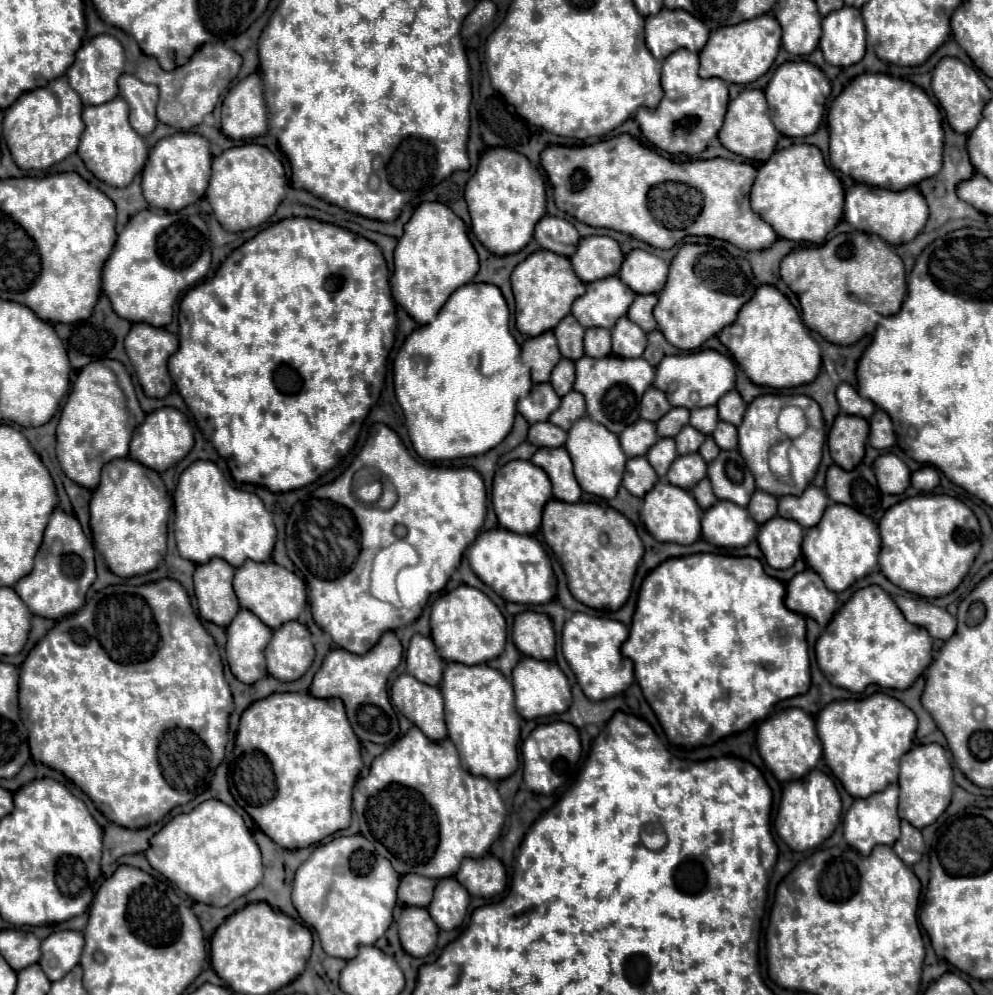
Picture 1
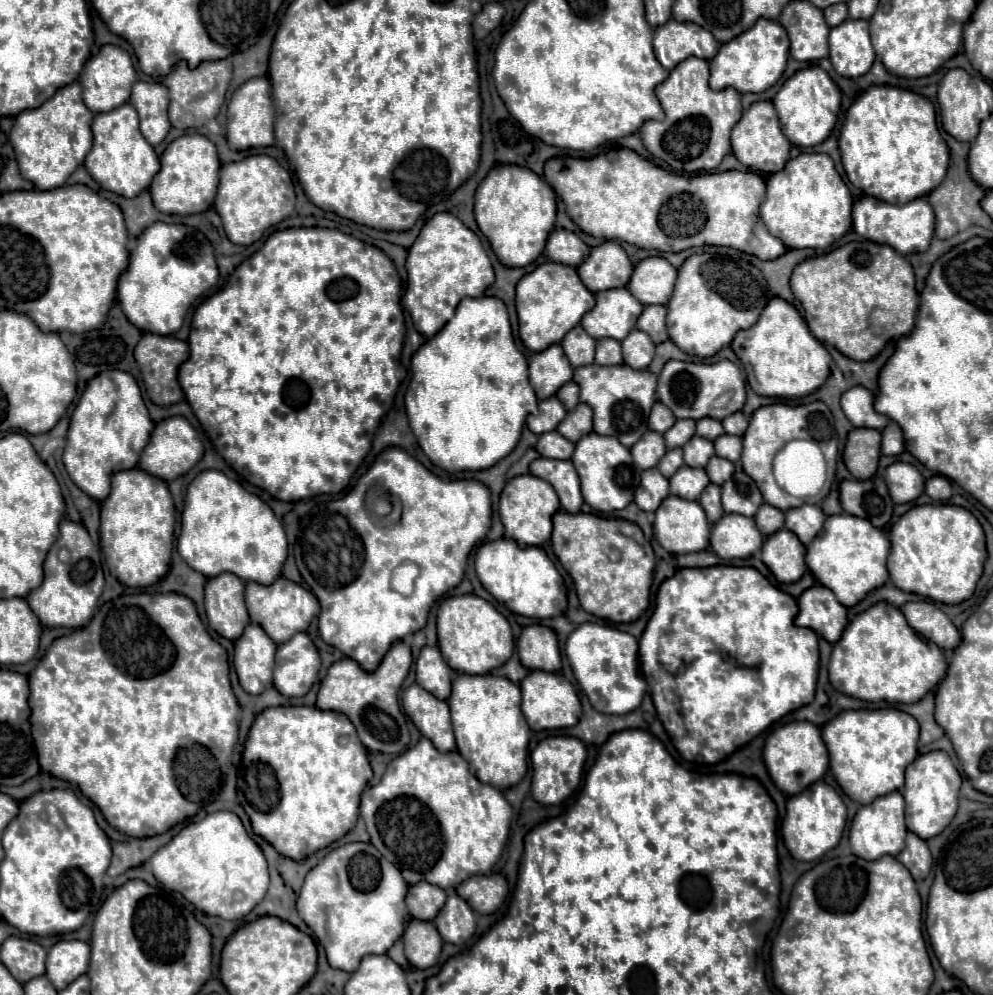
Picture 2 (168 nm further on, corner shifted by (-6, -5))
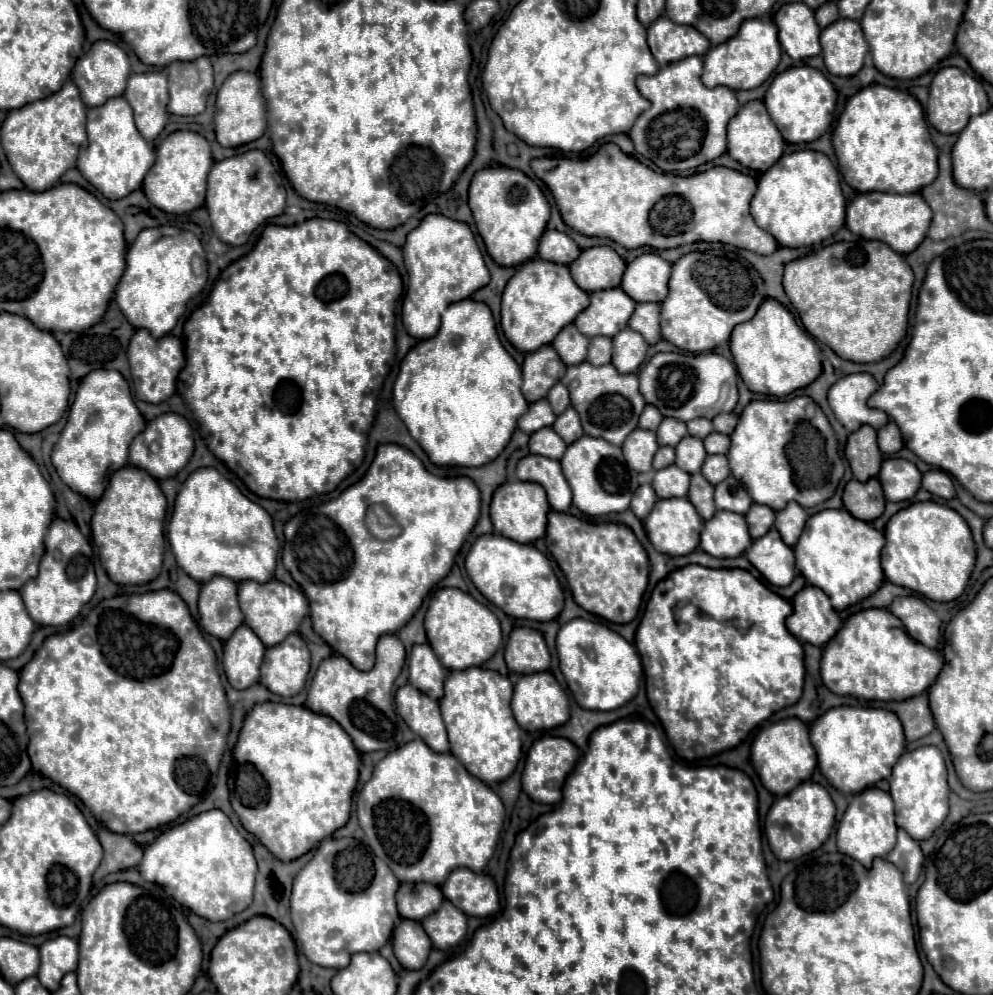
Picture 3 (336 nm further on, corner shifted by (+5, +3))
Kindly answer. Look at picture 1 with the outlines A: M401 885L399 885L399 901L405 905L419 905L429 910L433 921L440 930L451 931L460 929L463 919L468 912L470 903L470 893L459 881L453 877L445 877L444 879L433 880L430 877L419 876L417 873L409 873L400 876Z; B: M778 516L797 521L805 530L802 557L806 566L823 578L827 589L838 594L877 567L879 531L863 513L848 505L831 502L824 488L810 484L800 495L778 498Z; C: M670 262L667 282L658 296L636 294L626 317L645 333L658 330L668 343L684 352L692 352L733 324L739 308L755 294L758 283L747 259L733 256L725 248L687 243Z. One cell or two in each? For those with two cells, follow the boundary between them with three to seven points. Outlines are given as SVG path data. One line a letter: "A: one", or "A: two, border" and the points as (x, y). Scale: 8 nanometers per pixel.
A: two, border (436, 880), (430, 902), (426, 908)
B: two, border (831, 502), (823, 510), (819, 520), (805, 531)
C: two, border (658, 296), (652, 308), (656, 329)

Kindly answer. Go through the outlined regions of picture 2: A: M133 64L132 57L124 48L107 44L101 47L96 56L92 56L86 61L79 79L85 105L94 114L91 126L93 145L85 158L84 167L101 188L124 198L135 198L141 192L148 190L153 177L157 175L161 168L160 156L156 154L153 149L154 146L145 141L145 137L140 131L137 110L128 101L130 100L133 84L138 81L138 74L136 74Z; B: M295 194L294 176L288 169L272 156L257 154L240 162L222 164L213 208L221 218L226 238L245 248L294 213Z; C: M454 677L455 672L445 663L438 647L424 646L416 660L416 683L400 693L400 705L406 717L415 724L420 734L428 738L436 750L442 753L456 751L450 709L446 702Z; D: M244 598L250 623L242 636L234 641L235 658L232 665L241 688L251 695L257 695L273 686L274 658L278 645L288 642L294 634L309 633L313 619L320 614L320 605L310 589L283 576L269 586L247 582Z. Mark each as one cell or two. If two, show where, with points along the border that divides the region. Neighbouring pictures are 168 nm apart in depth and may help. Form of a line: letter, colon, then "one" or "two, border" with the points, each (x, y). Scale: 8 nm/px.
A: two, border (128, 101), (108, 111), (99, 112), (94, 115)
B: one
C: two, border (416, 682), (436, 697), (445, 701)
D: two, border (250, 623), (256, 623), (277, 645)

